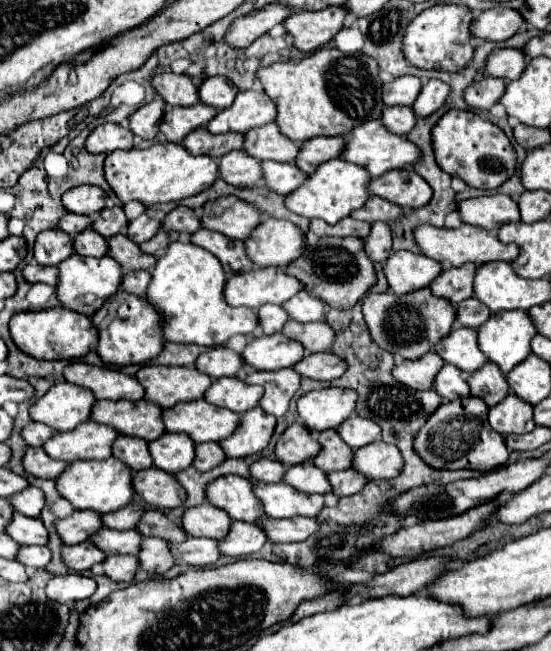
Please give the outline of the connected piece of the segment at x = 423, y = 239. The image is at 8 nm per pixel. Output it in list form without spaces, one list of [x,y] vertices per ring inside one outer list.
[[[420,224],[414,228],[414,240],[424,256],[428,256],[440,264],[446,264],[444,268],[454,268],[454,266],[466,264],[466,262],[472,262],[476,266],[492,262],[492,260],[512,262],[518,256],[516,244],[502,244],[488,230],[470,226],[470,224],[460,224],[458,228],[436,228],[430,224]]]

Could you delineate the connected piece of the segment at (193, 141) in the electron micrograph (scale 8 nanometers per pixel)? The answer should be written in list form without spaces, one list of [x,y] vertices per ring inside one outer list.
[[[198,128],[198,130],[192,130],[180,144],[184,144],[184,148],[188,148],[192,156],[206,154],[212,158],[220,158],[232,150],[240,150],[242,142],[244,142],[242,134],[236,134],[236,132],[210,134],[206,128]]]

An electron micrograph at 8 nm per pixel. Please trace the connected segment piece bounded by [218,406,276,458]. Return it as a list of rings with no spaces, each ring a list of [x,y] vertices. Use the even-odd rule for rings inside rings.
[[[256,406],[244,412],[240,416],[240,424],[236,426],[236,430],[218,444],[228,458],[252,456],[266,448],[266,444],[272,438],[274,426],[276,426],[276,418],[268,416],[260,406]]]

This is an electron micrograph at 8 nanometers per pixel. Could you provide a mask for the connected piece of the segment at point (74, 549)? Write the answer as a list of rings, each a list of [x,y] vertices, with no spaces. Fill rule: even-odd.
[[[80,542],[74,546],[62,548],[62,562],[76,572],[88,570],[94,564],[100,564],[104,558],[106,558],[104,552],[96,552],[96,548],[92,548],[92,544],[88,542]]]

